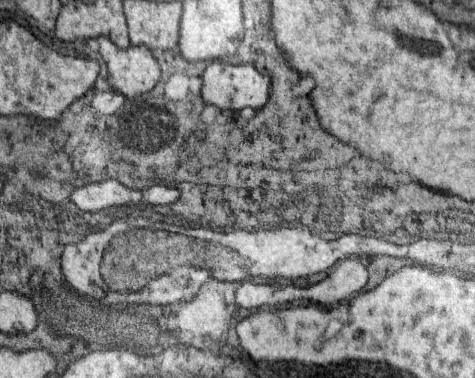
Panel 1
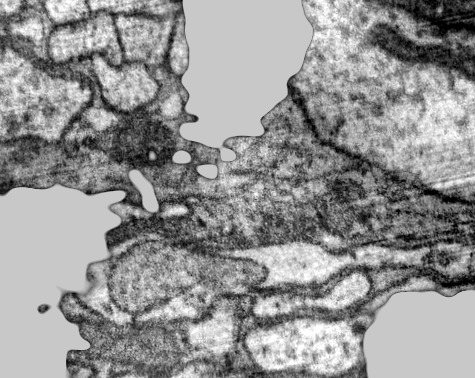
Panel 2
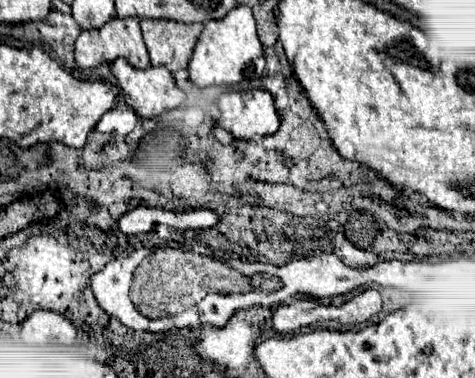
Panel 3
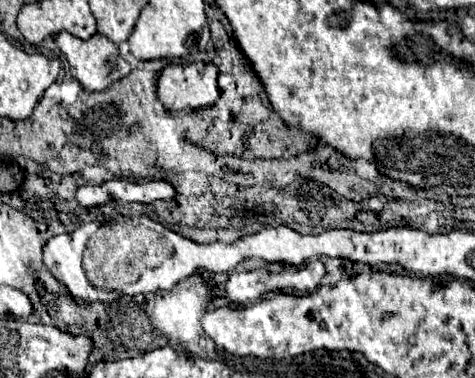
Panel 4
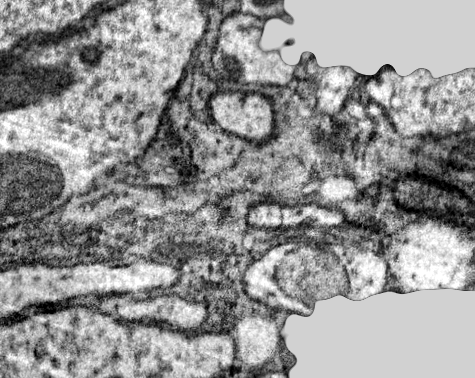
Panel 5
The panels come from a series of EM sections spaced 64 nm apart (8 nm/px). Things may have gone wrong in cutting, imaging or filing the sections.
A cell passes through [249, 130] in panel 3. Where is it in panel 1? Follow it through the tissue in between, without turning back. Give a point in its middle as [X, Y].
[228, 87]

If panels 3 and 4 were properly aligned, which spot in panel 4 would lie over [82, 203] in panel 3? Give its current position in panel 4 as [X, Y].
[27, 175]

